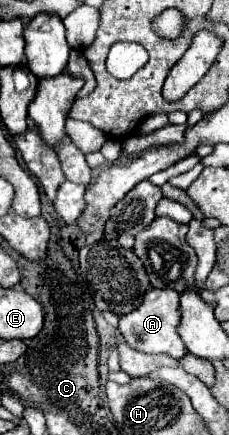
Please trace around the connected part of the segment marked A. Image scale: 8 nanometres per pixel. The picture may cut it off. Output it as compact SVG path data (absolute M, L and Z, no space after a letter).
M150 289L144 295L142 305L120 317L120 333L124 335L124 341L132 345L132 349L140 349L142 353L164 353L172 359L180 359L186 355L186 347L178 335L180 325L180 301L178 293L174 289Z

